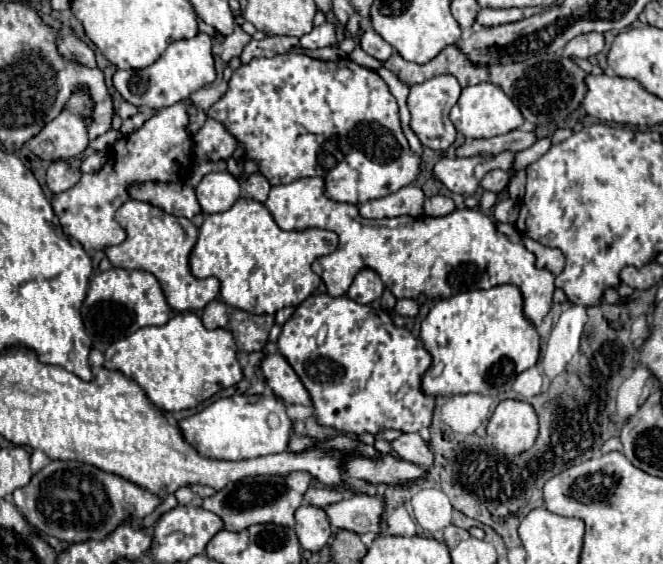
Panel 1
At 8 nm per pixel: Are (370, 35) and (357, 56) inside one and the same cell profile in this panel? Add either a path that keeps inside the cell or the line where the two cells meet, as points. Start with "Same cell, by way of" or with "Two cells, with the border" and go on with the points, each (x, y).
Two cells, with the border (357, 44), (360, 45), (361, 50), (369, 54), (369, 56), (377, 58), (377, 60), (380, 61), (384, 61)

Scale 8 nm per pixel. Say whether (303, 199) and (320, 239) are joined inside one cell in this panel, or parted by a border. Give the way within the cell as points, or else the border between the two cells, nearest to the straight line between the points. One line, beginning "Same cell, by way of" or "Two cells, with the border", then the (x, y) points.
Two cells, with the border (287, 231), (320, 228), (337, 234), (339, 243), (335, 252), (328, 256), (317, 258), (312, 266)

